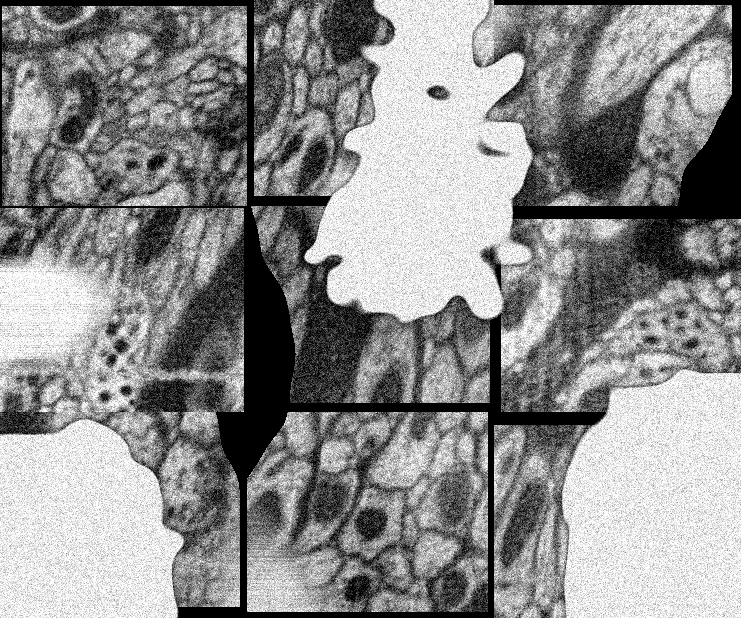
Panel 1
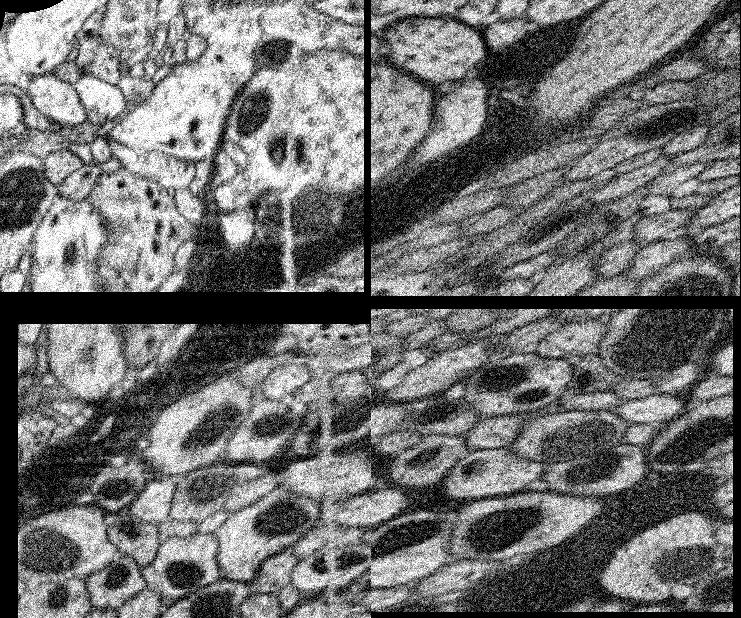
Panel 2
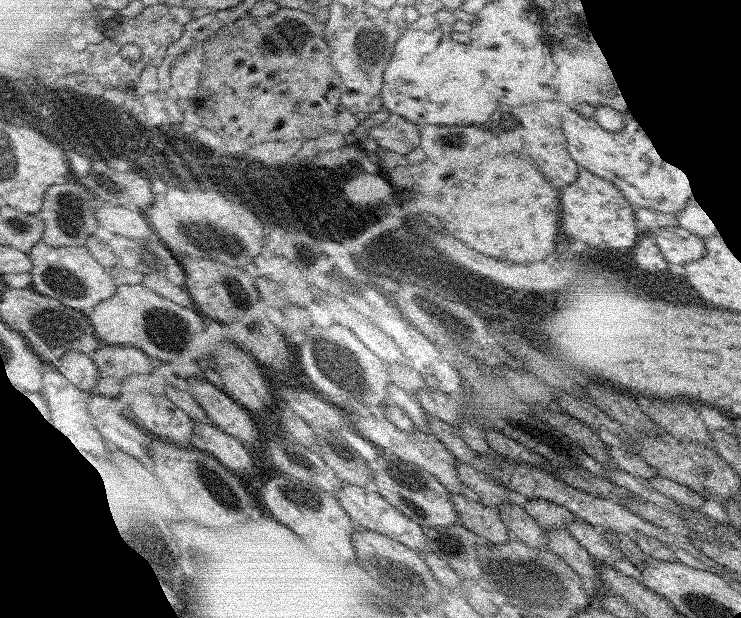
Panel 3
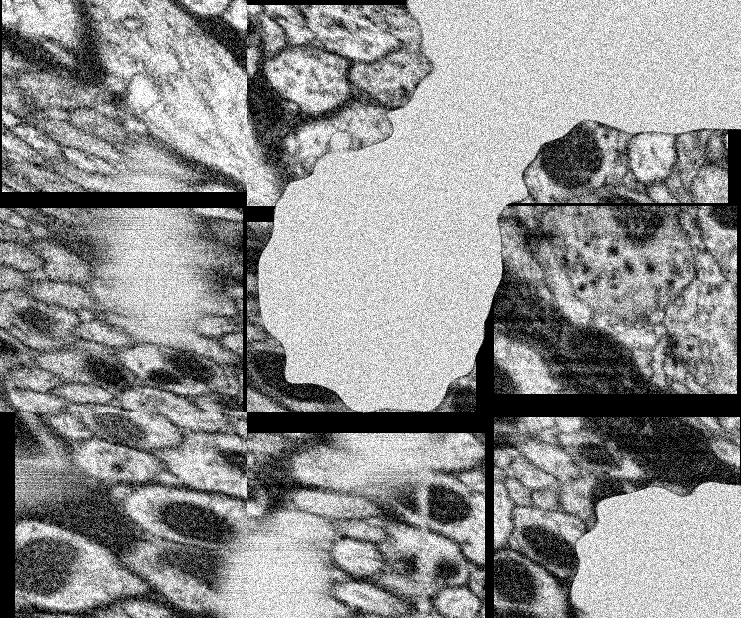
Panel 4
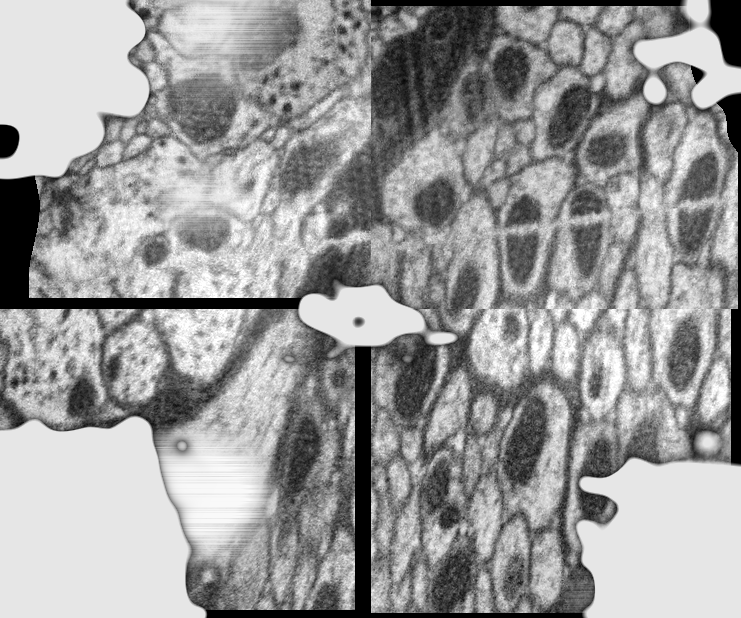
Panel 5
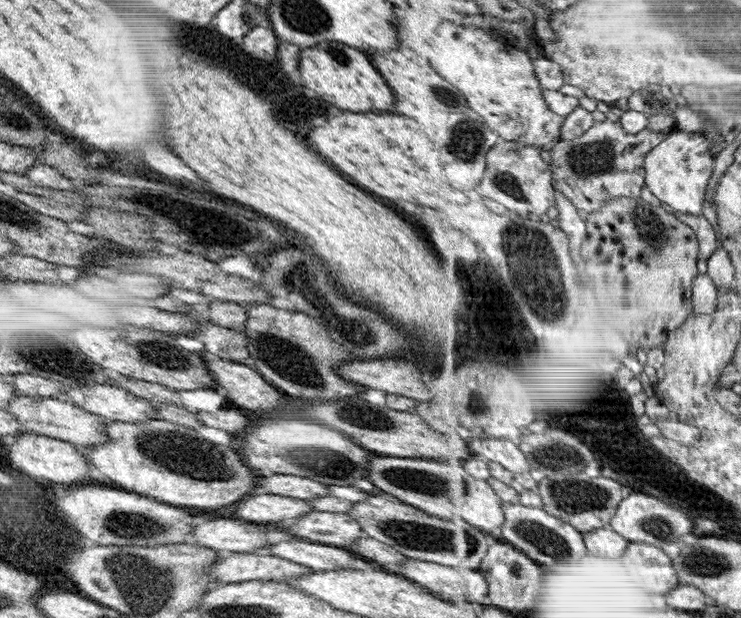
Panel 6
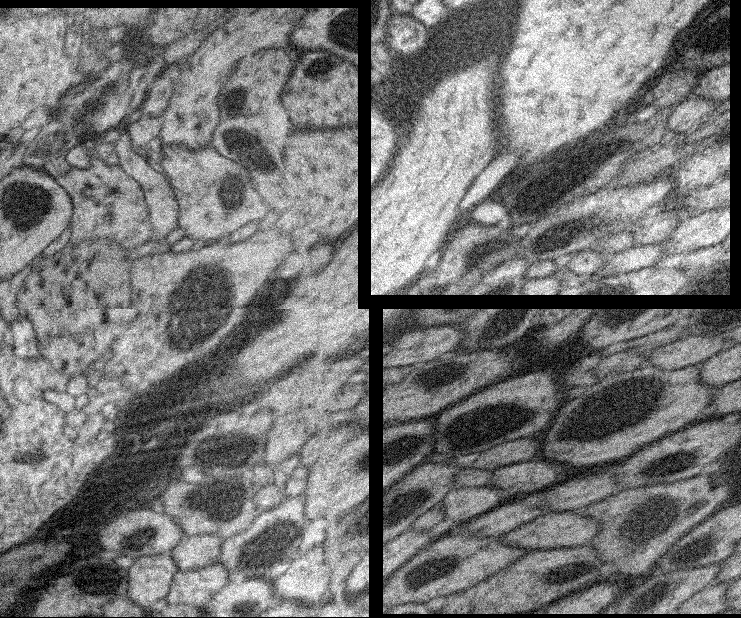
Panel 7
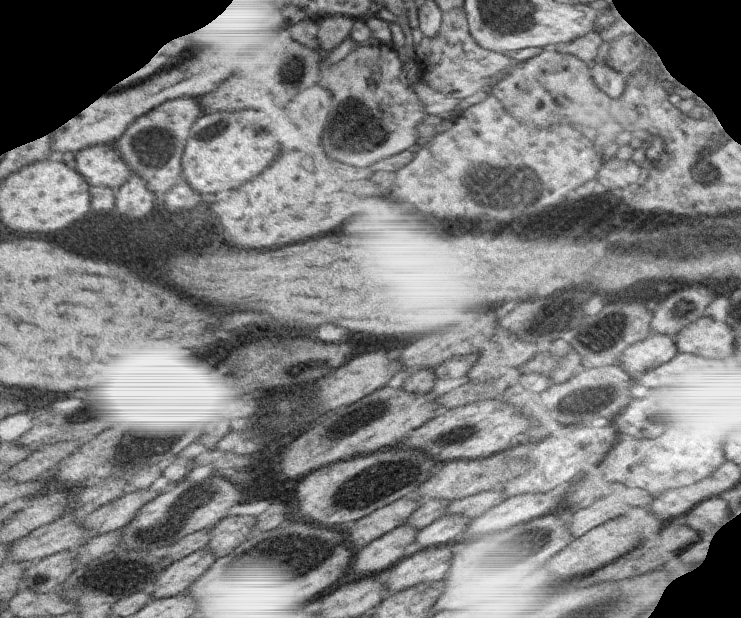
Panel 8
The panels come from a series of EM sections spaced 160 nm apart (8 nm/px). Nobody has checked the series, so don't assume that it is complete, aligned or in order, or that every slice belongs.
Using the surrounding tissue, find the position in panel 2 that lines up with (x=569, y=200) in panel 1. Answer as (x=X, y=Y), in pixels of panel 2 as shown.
(x=495, y=88)

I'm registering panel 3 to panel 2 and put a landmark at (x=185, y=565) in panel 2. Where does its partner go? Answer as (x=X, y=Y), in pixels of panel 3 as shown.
(x=61, y=267)

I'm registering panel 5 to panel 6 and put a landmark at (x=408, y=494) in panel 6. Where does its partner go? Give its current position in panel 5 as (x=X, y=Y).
(x=538, y=274)

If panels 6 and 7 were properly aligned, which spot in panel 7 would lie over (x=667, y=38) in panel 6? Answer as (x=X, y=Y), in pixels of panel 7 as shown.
(x=44, y=86)

